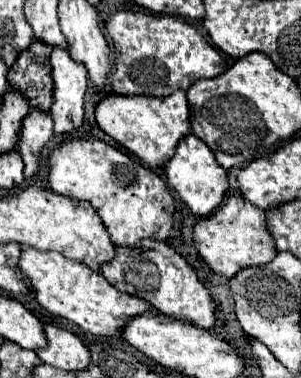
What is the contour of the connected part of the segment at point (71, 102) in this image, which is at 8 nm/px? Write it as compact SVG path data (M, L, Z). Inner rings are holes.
M53 47L51 51L51 67L53 67L53 105L51 117L55 121L55 133L67 133L83 123L83 95L87 89L87 71L81 63L73 61L67 47Z

